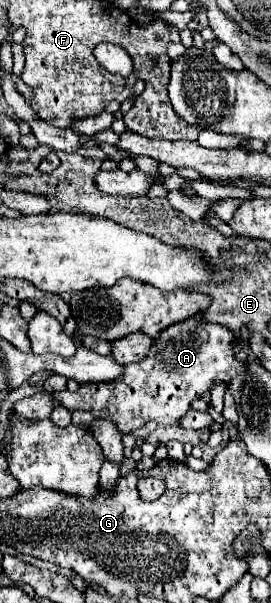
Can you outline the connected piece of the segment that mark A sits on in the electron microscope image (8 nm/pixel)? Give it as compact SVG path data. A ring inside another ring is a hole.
M190 317L180 325L164 329L150 357L128 365L120 381L86 383L75 392L61 391L56 394L59 404L70 411L90 411L96 419L108 419L122 433L130 433L150 419L160 425L176 425L190 409L190 403L204 391L210 391L216 379L228 383L236 373L244 371L244 363L232 355L232 341L232 331L200 321L200 317Z

